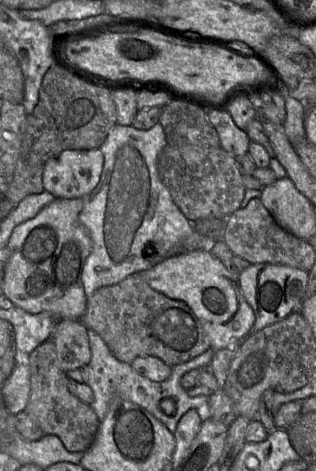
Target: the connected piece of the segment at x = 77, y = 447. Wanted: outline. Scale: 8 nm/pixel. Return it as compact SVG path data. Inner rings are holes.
M51 339L28 356L30 365L30 396L24 412L45 434L56 435L70 452L86 452L95 441L100 421L90 406L68 390L67 373L60 367L55 344Z

